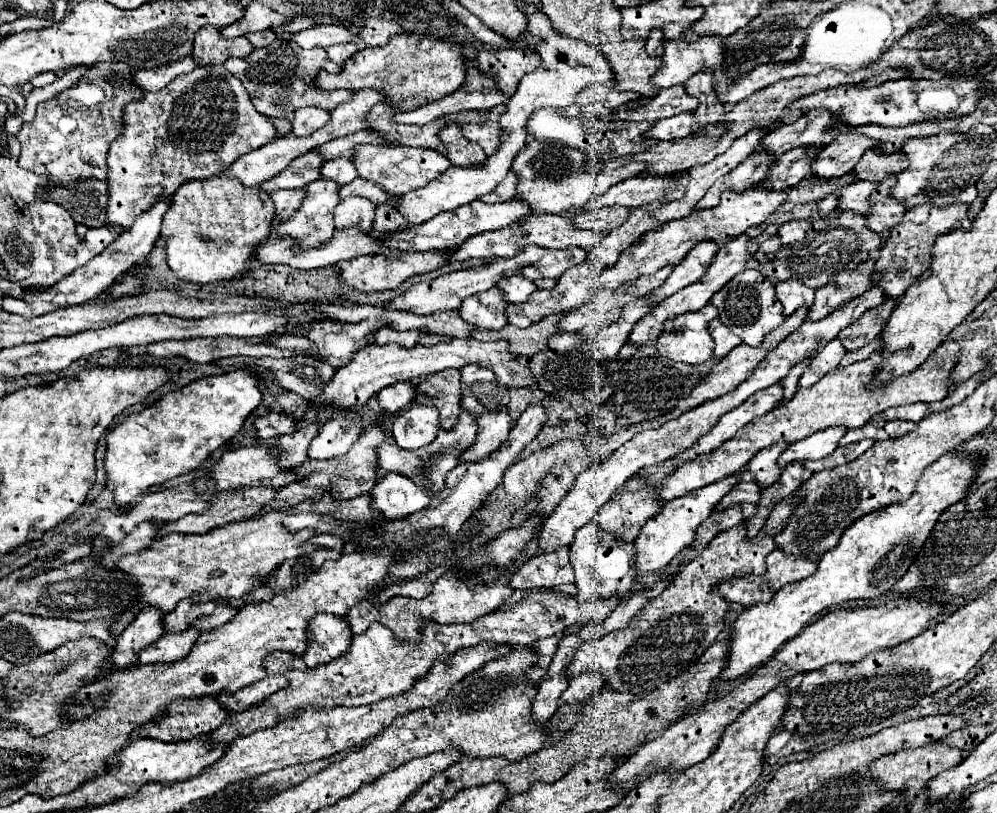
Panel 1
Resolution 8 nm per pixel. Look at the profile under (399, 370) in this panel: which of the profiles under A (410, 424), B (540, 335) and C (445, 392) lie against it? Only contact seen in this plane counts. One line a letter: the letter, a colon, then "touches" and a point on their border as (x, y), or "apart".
A: apart
B: touches (497, 340)
C: touches (440, 371)

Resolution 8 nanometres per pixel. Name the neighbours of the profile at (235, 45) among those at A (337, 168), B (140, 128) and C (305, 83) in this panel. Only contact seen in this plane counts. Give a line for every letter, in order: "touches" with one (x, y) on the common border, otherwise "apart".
A: apart
B: touches (210, 64)
C: touches (237, 57)

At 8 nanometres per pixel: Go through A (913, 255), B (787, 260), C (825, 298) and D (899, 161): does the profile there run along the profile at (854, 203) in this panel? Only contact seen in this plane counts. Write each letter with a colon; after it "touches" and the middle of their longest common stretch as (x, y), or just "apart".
A: apart
B: touches (853, 211)
C: apart
D: touches (868, 180)

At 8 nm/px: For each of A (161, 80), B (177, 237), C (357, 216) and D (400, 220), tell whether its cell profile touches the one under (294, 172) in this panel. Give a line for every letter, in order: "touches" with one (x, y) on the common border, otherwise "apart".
A: apart
B: touches (264, 191)
C: apart
D: apart

